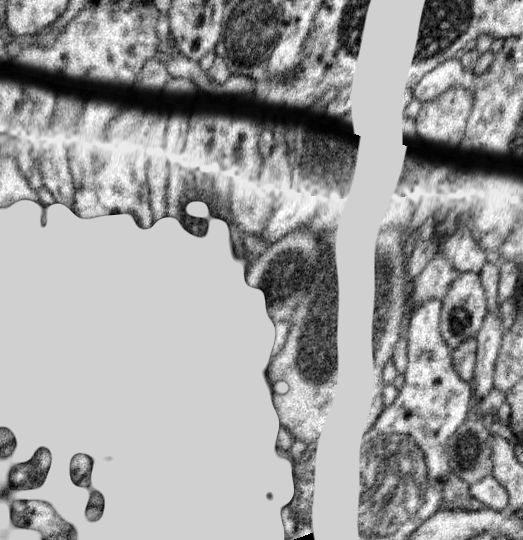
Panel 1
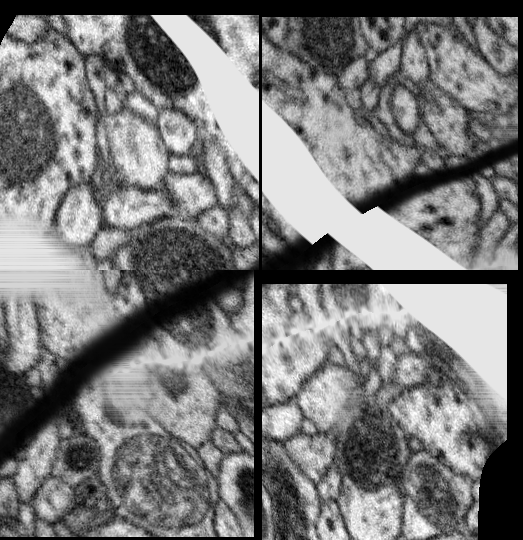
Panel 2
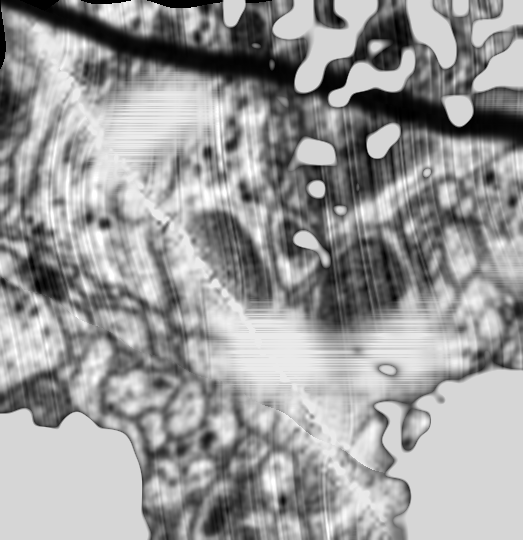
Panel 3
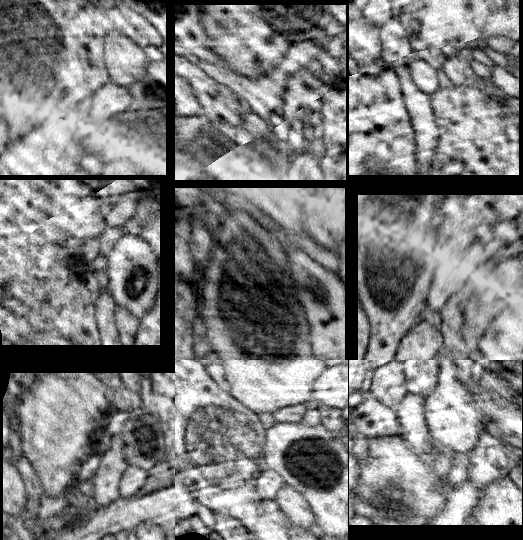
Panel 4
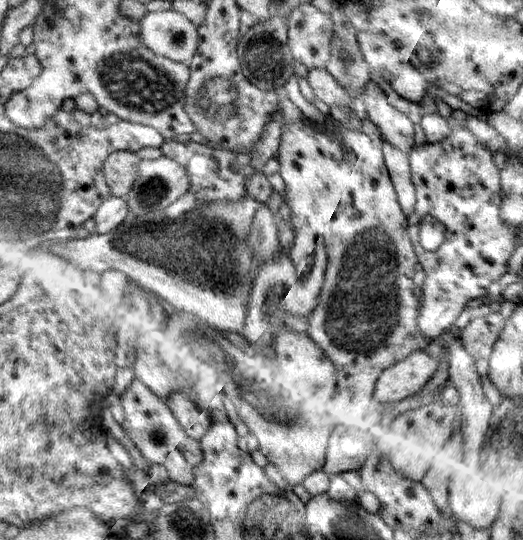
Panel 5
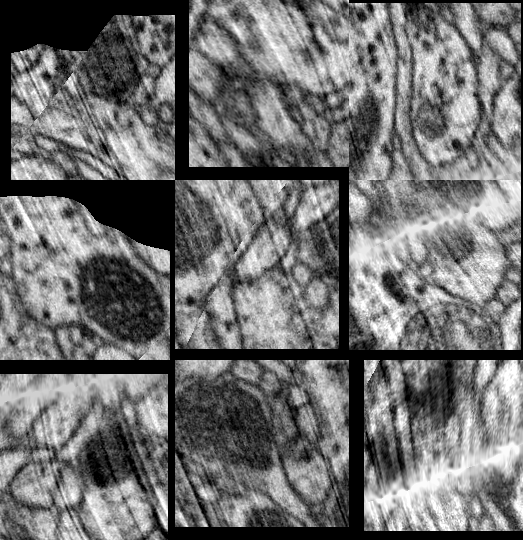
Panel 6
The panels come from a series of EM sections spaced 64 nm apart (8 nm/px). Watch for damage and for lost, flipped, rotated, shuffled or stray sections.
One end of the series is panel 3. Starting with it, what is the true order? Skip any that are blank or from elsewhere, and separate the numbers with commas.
3, 5, 4, 1, 6, 2

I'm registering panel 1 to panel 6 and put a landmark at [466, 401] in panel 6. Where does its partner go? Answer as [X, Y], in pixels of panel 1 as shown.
[501, 299]

